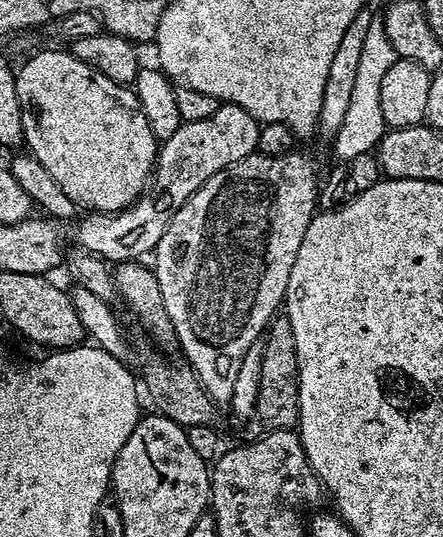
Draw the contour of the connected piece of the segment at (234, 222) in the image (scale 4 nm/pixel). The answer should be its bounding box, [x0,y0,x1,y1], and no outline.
[154,149,318,405]

